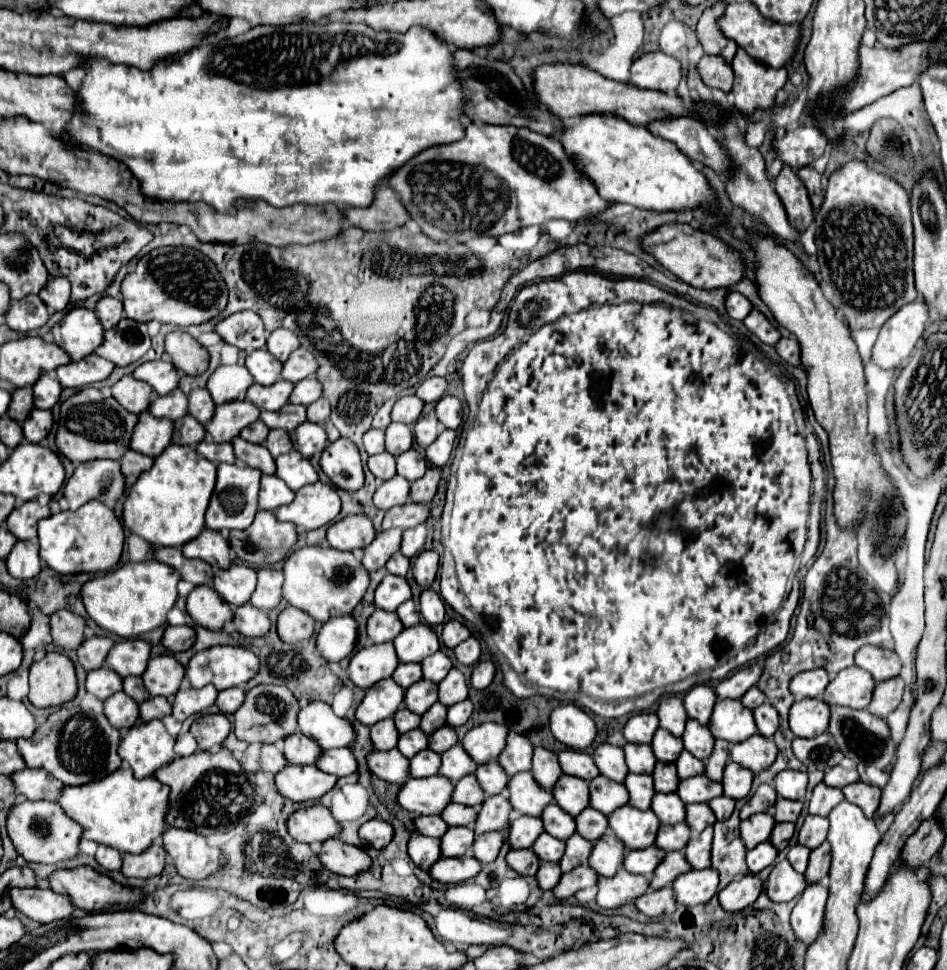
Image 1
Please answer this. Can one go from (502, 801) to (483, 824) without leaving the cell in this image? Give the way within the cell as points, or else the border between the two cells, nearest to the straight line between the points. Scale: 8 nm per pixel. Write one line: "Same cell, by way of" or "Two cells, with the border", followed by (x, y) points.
Same cell, by way of (490, 805)

